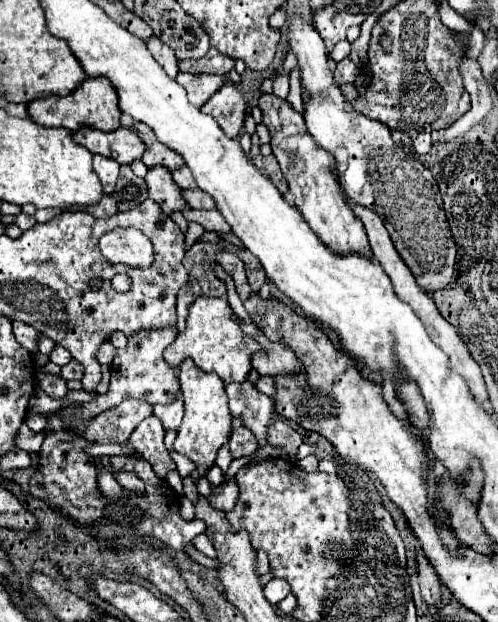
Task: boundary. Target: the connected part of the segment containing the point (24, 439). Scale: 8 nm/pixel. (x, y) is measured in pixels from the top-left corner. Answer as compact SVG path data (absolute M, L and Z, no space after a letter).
M24 422L19 429L21 429L21 431L19 431L19 435L17 435L17 447L23 449L23 451L27 451L27 453L37 451L37 449L41 447L41 443L43 443L43 433L33 435L26 422Z

